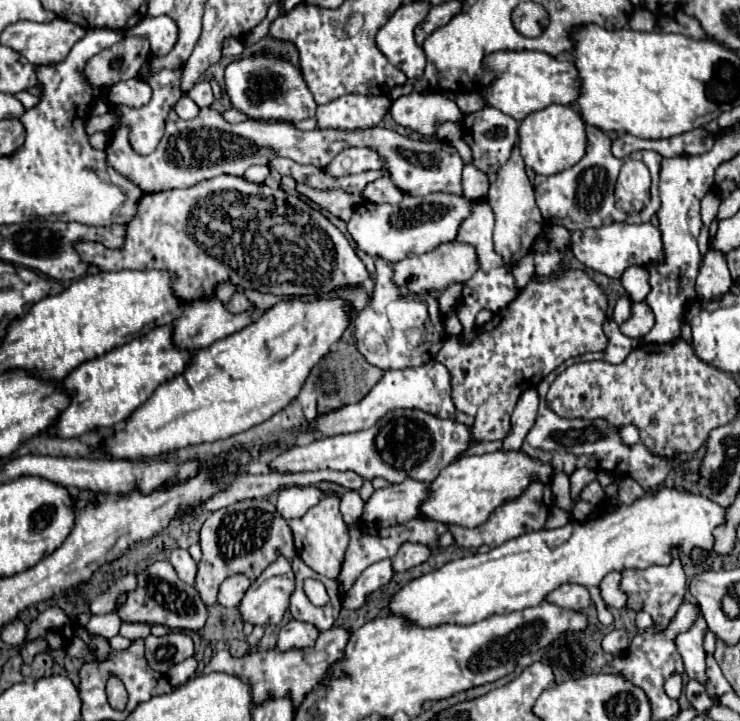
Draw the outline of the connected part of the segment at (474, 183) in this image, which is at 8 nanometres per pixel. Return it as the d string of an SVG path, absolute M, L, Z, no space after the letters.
M464 164L462 170L462 189L463 195L470 200L482 200L484 194L488 194L490 180L484 172L474 168L472 164Z

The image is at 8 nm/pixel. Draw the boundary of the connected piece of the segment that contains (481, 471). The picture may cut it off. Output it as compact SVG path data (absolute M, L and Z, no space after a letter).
M494 452L494 454L484 454L484 456L464 456L458 458L456 462L448 464L436 480L428 482L428 494L426 500L420 504L420 516L444 524L458 524L464 528L474 528L480 526L504 500L512 500L516 492L524 492L524 488L530 482L548 482L552 478L552 472L548 472L548 464L536 464L536 460L528 460L522 452Z

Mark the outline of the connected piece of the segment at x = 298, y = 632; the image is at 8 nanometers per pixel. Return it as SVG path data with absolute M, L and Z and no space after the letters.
M290 620L278 636L278 648L306 648L308 644L312 644L312 640L316 640L318 630L314 624L306 624L300 620Z

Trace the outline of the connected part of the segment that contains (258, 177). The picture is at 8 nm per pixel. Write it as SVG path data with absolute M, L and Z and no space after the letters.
M252 166L252 168L248 168L248 170L246 170L244 178L246 178L248 182L254 182L254 184L264 184L264 180L266 180L268 172L270 172L270 168L268 168L268 166Z

